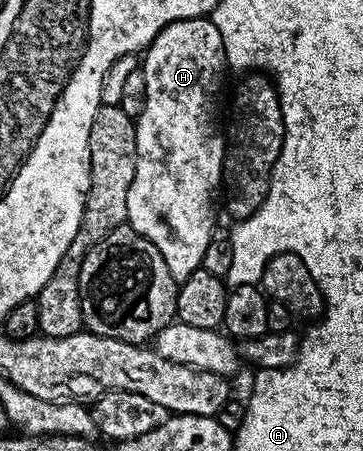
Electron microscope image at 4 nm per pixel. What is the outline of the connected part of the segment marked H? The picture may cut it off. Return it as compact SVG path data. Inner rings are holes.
M210 17L186 18L180 22L169 24L158 34L151 45L147 47L141 58L141 69L145 76L145 108L140 112L135 123L135 135L137 136L137 164L133 184L129 184L129 204L127 205L127 222L145 240L152 242L161 252L165 260L165 268L175 278L176 283L184 282L189 276L193 276L195 270L200 269L205 256L205 248L209 245L211 233L217 229L215 222L215 202L211 199L211 185L222 183L223 180L223 152L225 149L225 134L215 123L215 105L219 102L219 89L223 86L223 70L225 71L225 59L223 56L223 41L221 32L212 24Z

